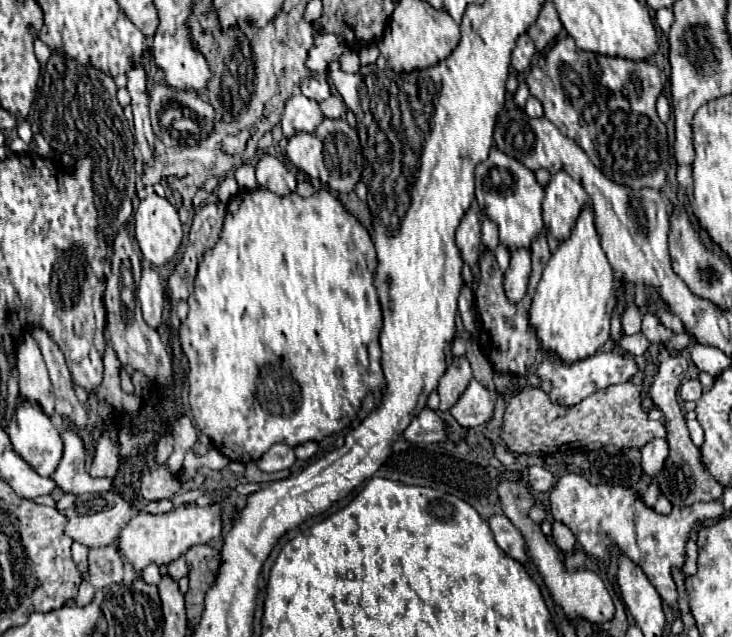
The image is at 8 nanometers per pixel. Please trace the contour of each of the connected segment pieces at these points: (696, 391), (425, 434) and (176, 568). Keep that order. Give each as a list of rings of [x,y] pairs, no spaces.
[[[685,380],[683,384],[681,384],[681,388],[679,388],[679,396],[683,398],[683,402],[695,402],[695,400],[699,400],[699,396],[701,396],[701,384],[699,384],[699,380]]]
[[[423,408],[421,414],[411,420],[403,436],[409,442],[439,442],[445,440],[445,424],[433,410]]]
[[[183,556],[167,566],[167,574],[169,574],[173,580],[181,580],[183,576],[187,576],[187,572],[189,572],[189,570],[187,570],[187,564],[185,564]]]

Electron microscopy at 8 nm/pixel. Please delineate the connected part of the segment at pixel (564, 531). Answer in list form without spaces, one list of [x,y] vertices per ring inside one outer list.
[[[553,522],[553,542],[561,552],[571,552],[575,548],[575,536],[563,522]]]

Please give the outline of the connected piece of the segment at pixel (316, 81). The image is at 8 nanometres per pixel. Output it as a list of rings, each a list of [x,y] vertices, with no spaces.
[[[317,74],[317,76],[309,76],[301,82],[301,92],[311,98],[311,100],[317,100],[317,102],[323,102],[331,96],[331,88],[329,88],[329,82],[327,82],[327,76],[325,74]]]

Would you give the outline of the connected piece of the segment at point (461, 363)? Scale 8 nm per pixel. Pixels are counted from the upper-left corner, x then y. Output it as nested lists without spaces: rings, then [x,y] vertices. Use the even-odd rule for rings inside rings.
[[[465,356],[453,358],[451,366],[439,380],[439,388],[437,388],[439,398],[441,398],[441,406],[439,406],[441,412],[447,412],[455,406],[455,400],[459,400],[459,396],[465,392],[471,378],[473,378],[473,374],[471,374],[469,360]]]

